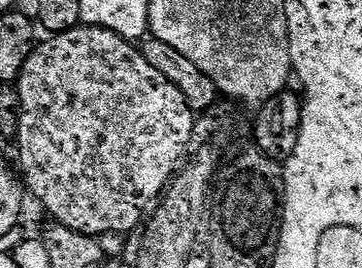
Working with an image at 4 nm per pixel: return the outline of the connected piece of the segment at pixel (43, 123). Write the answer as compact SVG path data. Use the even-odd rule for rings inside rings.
M77 25L69 32L48 37L48 42L40 41L27 57L22 72L17 79L19 91L19 166L22 181L26 189L51 213L54 221L61 223L65 228L73 228L73 232L90 234L92 236L104 236L103 234L127 234L140 229L145 215L158 203L162 193L167 189L175 171L179 169L182 161L187 156L187 150L191 147L191 137L195 131L194 122L196 111L189 108L185 96L177 92L177 88L149 60L145 60L142 49L118 35L115 31L109 31L101 26Z

